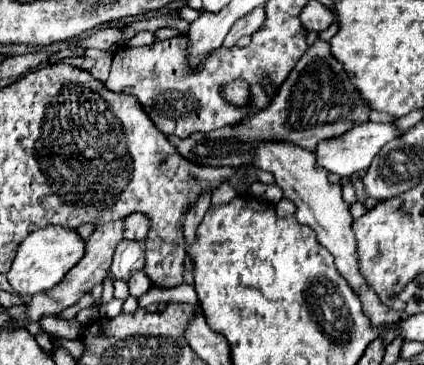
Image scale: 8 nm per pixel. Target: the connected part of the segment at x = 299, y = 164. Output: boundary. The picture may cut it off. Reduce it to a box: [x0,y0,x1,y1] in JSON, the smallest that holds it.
[251,141,401,347]

